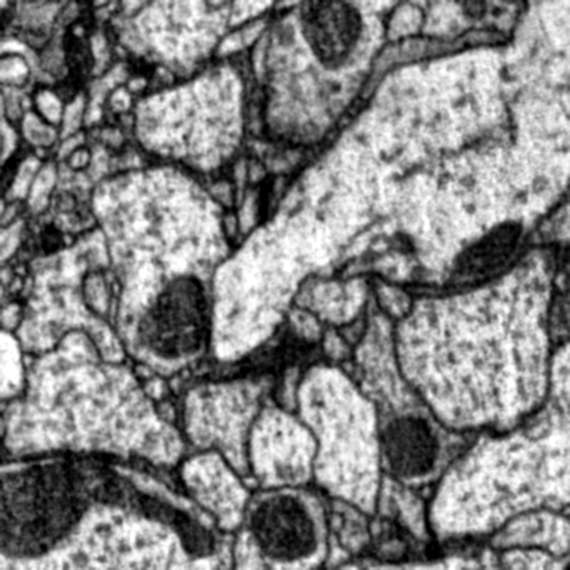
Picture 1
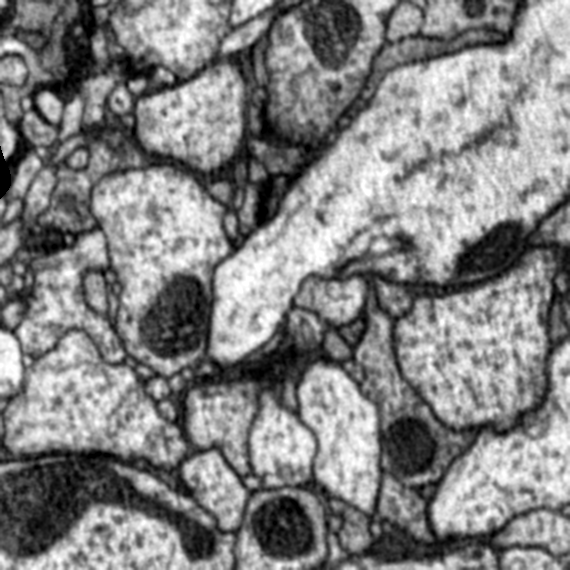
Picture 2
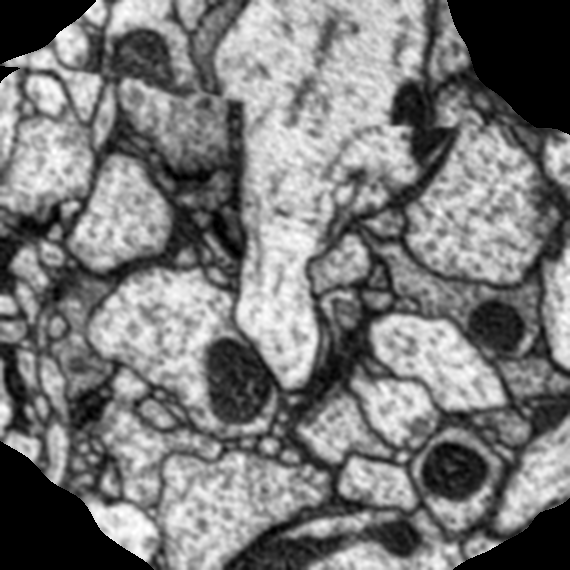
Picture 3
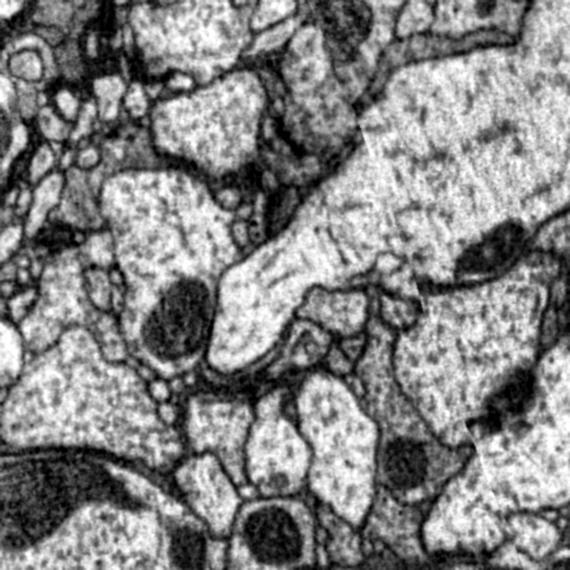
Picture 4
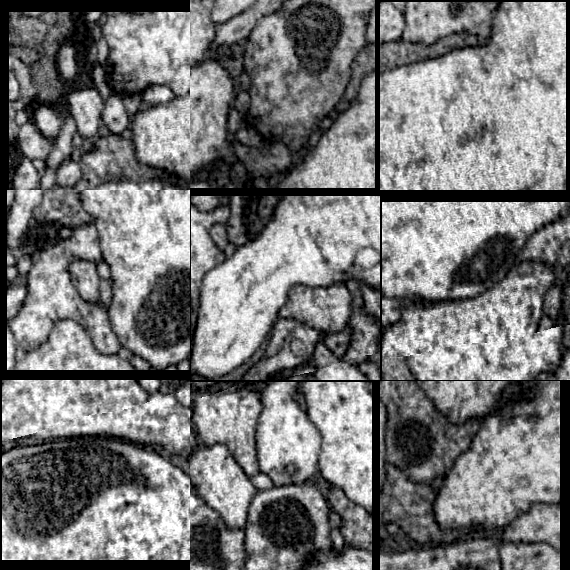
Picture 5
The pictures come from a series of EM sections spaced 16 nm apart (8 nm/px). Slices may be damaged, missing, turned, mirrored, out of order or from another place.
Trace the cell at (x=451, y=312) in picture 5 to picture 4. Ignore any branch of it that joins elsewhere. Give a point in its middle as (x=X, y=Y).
(x=454, y=349)

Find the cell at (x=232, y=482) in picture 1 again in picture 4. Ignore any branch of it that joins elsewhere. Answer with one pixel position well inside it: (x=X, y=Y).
(x=206, y=487)

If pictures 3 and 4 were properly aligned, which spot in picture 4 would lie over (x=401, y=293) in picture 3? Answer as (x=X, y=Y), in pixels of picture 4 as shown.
(x=359, y=373)

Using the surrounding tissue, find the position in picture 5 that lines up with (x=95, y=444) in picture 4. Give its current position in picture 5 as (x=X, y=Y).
(x=115, y=431)

